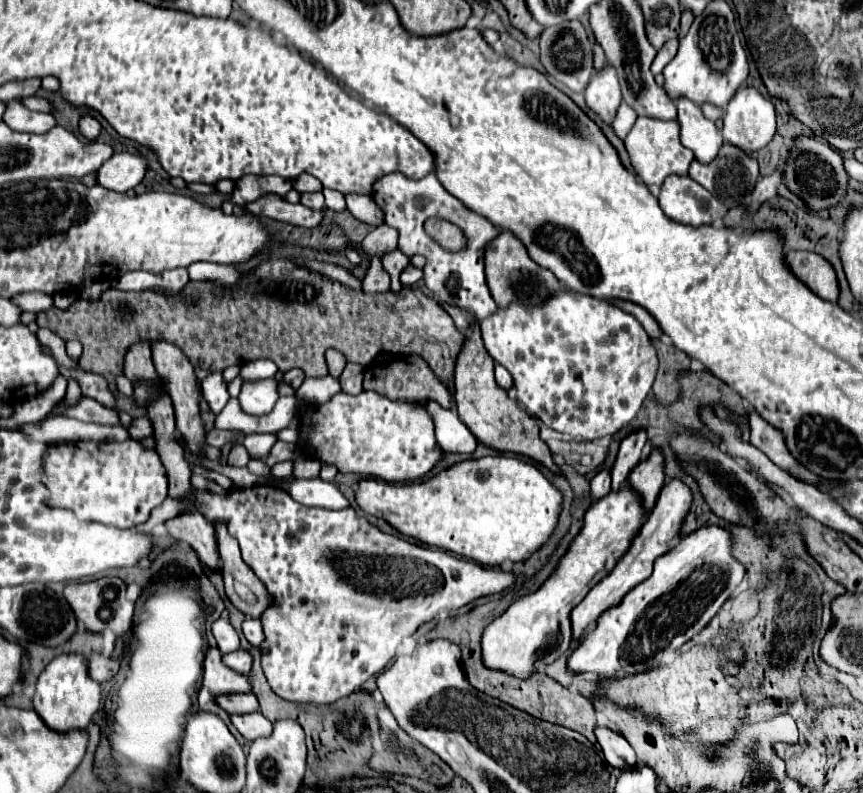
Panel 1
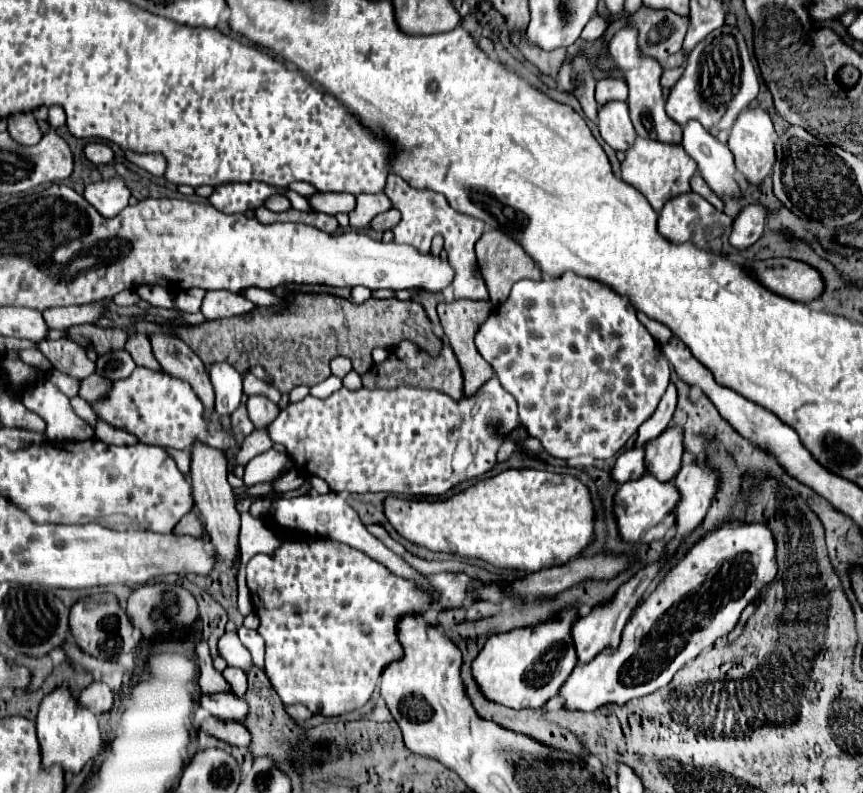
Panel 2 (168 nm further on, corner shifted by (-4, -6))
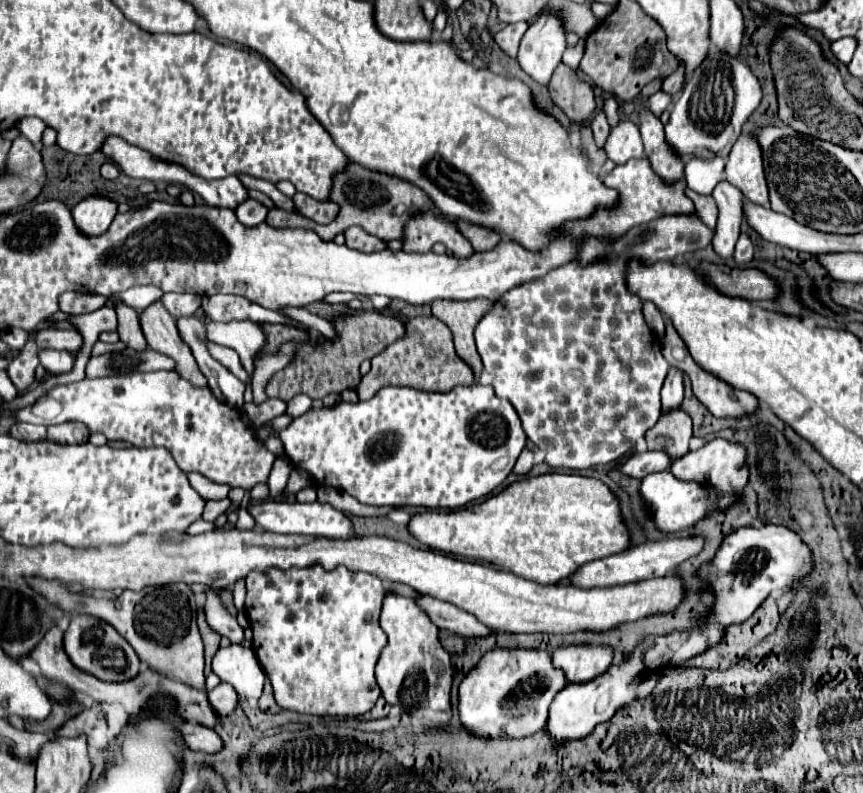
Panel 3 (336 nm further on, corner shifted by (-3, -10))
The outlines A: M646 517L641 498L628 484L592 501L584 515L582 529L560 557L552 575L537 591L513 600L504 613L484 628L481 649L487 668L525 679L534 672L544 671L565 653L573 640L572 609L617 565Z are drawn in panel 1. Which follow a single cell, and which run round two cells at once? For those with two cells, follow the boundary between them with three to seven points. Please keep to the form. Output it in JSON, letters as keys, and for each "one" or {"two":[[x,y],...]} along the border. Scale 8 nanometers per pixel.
{"A":"one"}

